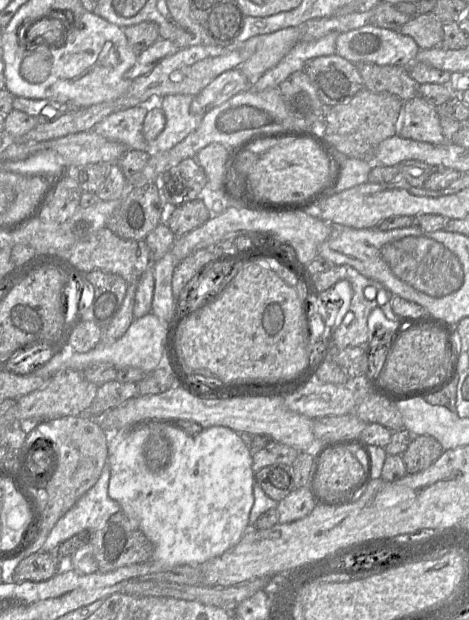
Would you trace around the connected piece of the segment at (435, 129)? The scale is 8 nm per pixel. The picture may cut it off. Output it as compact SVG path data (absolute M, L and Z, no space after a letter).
M420 96L405 101L398 135L431 144L444 143L438 109Z

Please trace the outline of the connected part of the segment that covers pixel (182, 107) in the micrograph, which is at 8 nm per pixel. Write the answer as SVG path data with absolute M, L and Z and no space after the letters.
M172 94L157 101L165 113L166 123L163 131L149 143L151 152L173 148L199 127L204 115L195 115L190 111L193 98L187 94Z

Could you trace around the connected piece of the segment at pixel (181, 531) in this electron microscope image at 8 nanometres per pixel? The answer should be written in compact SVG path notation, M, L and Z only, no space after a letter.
M149 421L136 425L129 430L109 433L108 438L108 463L111 469L108 495L120 504L122 511L130 520L135 522L137 527L152 543L154 551L151 560L167 567L201 565L234 547L249 529L249 515L254 504L255 473L252 469L253 458L251 450L243 441L241 435L223 426L203 428L200 432L191 434L183 430L182 426L183 424Z

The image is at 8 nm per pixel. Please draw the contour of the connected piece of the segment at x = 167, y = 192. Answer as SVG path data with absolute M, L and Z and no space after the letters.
M193 158L182 160L172 167L159 181L162 205L160 223L168 225L172 212L180 205L202 198L206 193L207 175Z

